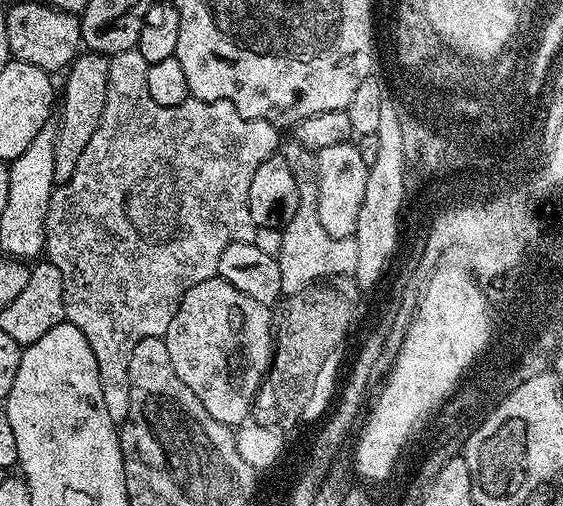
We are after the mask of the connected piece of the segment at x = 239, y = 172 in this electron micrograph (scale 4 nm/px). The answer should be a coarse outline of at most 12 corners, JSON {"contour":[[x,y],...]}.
{"contour":[[225,98],[106,108],[53,189],[47,261],[130,412],[130,356],[257,241],[281,131]]}

